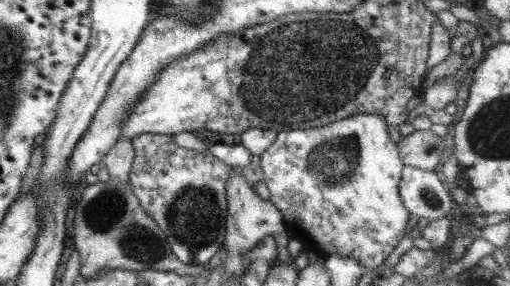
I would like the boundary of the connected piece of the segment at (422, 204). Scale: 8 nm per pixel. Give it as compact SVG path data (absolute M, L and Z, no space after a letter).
M403 165L398 181L398 194L400 194L404 208L408 210L408 215L410 213L414 217L426 217L429 221L447 216L452 205L446 184L440 182L437 173L433 170L420 170L417 167Z

